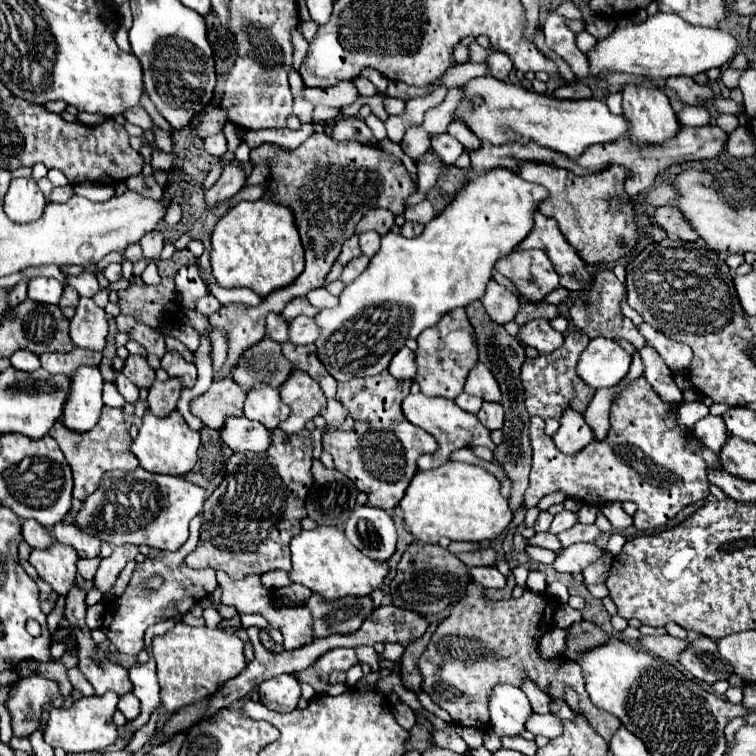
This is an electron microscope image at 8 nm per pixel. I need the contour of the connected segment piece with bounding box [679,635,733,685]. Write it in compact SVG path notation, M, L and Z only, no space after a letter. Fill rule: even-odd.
M699 635L697 639L691 639L687 649L681 651L679 663L697 679L705 683L717 683L723 679L729 679L733 675L733 667L729 667L729 661L721 659L717 655L715 641Z

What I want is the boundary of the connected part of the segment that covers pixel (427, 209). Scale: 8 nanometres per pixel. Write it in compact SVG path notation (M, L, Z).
M423 199L421 203L417 203L417 205L413 205L413 207L407 207L403 215L405 215L407 221L429 223L429 221L435 217L435 211L433 211L433 205L431 205L427 199Z

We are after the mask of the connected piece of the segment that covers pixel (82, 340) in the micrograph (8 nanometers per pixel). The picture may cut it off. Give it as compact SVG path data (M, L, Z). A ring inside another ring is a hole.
M81 297L71 319L71 339L77 347L103 351L107 341L107 313L93 299Z

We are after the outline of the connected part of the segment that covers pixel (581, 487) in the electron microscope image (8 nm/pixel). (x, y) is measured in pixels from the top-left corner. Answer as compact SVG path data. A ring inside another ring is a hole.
M639 377L613 401L607 437L593 441L571 457L553 445L553 437L545 433L543 419L531 417L529 435L533 447L533 469L523 503L535 507L539 499L555 491L597 507L613 501L633 501L639 507L633 515L633 525L637 529L663 527L683 507L701 501L705 493L709 495L707 469L713 463L719 463L719 457L705 449L691 431L677 425L675 411L675 403L661 403L653 387Z

